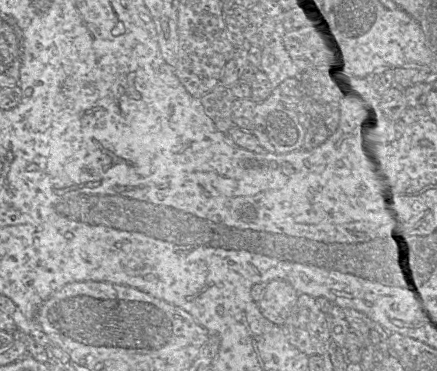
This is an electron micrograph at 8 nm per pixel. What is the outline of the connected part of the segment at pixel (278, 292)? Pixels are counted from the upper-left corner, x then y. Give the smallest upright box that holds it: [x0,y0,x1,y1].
[258,279,299,326]

